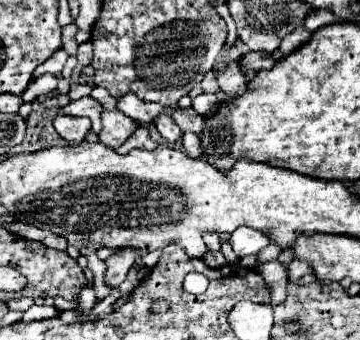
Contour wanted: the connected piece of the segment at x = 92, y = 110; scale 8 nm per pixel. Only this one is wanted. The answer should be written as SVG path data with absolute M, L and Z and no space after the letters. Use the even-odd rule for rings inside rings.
M83 97L83 99L77 99L77 101L71 101L63 107L63 113L65 115L81 115L81 117L89 117L91 123L93 123L93 131L99 133L101 131L101 111L103 111L103 105L99 101L95 101L93 97Z

